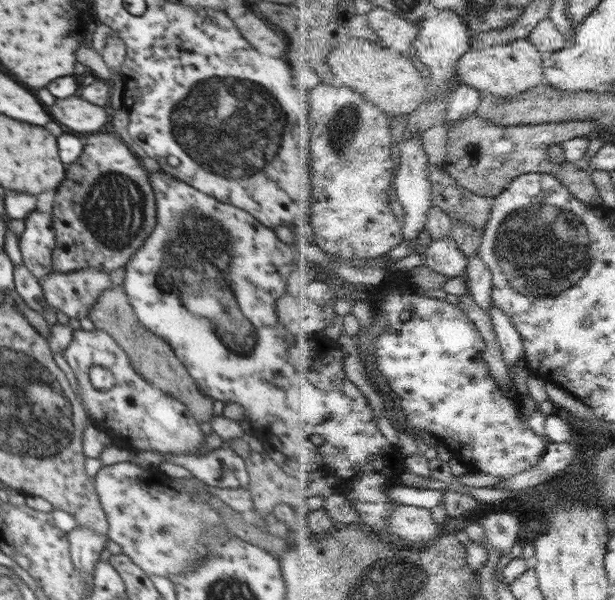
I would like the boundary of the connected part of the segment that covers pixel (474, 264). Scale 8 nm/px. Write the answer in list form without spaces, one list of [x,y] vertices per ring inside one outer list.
[[[480,254],[469,259],[468,275],[470,291],[473,298],[488,312],[494,307],[494,279],[493,270],[486,264]]]

